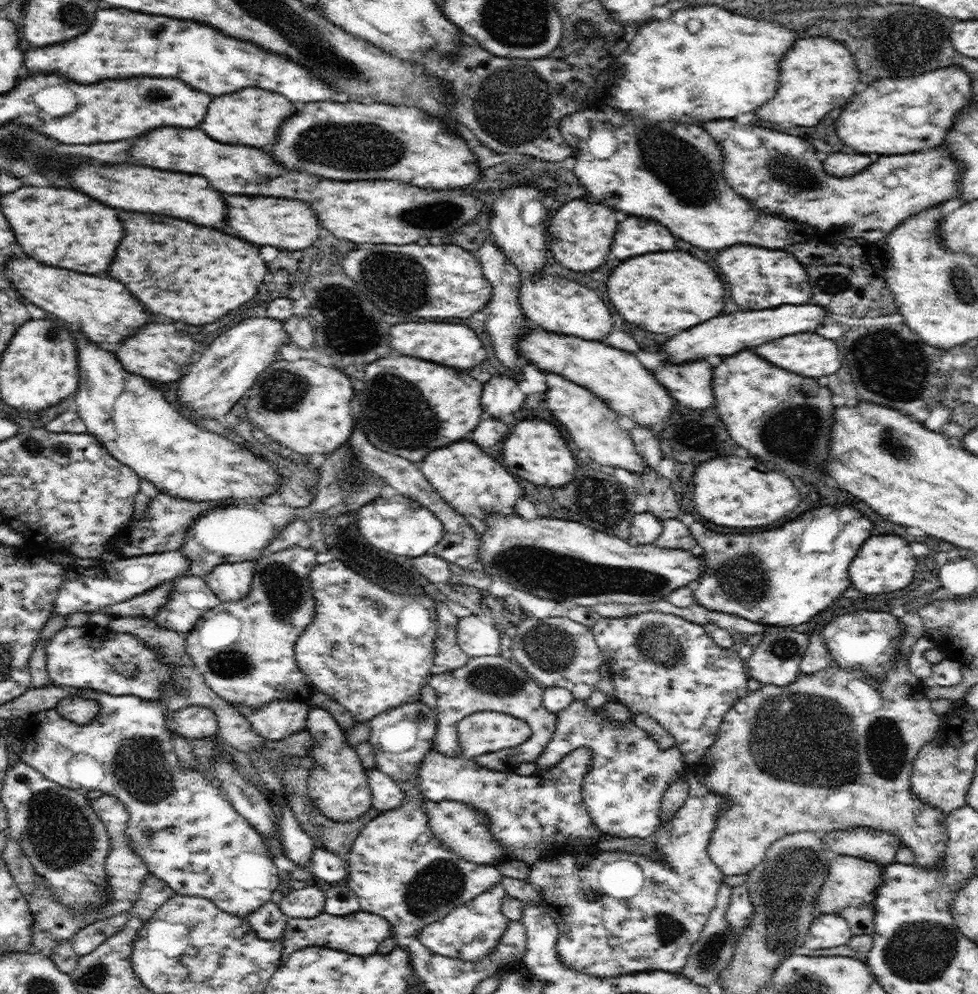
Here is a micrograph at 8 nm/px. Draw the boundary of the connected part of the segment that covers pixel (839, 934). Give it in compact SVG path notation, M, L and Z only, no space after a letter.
M821 914L811 920L809 933L805 936L805 950L834 948L849 944L853 934L848 922L839 914Z

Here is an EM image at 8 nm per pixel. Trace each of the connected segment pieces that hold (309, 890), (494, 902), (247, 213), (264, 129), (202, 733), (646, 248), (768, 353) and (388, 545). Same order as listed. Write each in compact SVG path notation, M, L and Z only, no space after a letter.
M315 886L303 887L284 895L279 907L287 917L314 918L325 911L325 892Z
M495 884L476 898L457 906L442 919L424 926L419 939L432 952L443 957L470 962L482 960L487 954L495 952L499 938L504 936L510 924L509 918L504 916L502 910L503 898L506 895L505 888L501 884Z
M228 196L226 204L226 220L242 236L252 244L270 244L284 250L299 251L308 248L318 238L318 218L314 210L300 200L288 198L272 198L272 196Z
M244 88L234 94L218 96L210 102L208 114L200 128L214 140L224 144L246 144L246 146L274 146L278 128L296 112L294 104L274 92L260 88Z
M196 705L167 712L166 724L172 734L180 733L191 739L212 737L219 726L211 708Z
M628 216L620 222L612 244L612 252L620 260L674 248L676 238L668 232L668 228L654 220L642 220L642 216Z
M812 332L766 342L756 348L756 354L784 370L802 376L830 376L841 367L834 340Z
M395 494L385 499L380 496L361 506L357 511L358 526L362 536L376 548L392 552L396 556L424 556L441 542L444 535L443 525L428 507L404 496Z

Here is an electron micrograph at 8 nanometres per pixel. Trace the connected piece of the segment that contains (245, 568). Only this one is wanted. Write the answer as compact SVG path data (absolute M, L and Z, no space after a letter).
M256 560L218 564L203 580L221 602L242 600L252 589Z

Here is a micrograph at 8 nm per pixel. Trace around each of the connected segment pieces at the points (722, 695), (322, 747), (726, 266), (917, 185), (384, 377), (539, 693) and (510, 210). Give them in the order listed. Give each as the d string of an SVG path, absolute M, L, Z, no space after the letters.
M648 611L641 612L637 615L629 617L622 617L621 619L598 619L594 626L591 628L595 636L595 641L599 646L599 650L602 652L602 657L605 657L605 664L610 666L611 679L615 684L615 696L617 700L625 704L632 712L641 713L642 711L647 712L652 718L658 721L658 724L667 730L675 738L675 745L683 753L685 761L692 766L701 758L703 754L716 742L718 738L718 731L725 714L740 700L743 696L746 696L750 690L747 687L748 672L745 662L738 656L738 650L732 650L722 648L718 646L714 640L706 634L702 625L690 622L689 620L683 619L682 617L666 614L660 611Z
M312 704L307 716L307 731L314 737L311 758L315 768L310 772L307 789L312 802L326 818L349 823L369 810L372 802L367 771L362 767L354 748L345 742L345 733L325 708Z
M736 244L734 248L722 250L716 258L724 280L730 284L732 300L738 306L748 306L752 310L774 308L780 304L806 304L812 298L808 286L808 274L798 264L798 260L786 250L768 250L748 244Z
M718 119L700 125L717 140L718 146L723 150L724 176L727 183L746 200L750 200L754 208L810 224L816 230L832 230L832 234L828 236L832 236L833 240L859 238L873 245L878 244L903 220L959 196L962 169L954 156L942 145L928 152L879 155L878 161L871 162L868 169L864 169L860 174L839 177L824 172L822 158L807 140L798 136L768 130L762 126L742 125L735 119Z
M386 356L366 366L366 404L357 422L380 450L420 462L434 448L446 446L472 432L482 416L482 384L464 370L446 368L414 356Z
M504 653L470 657L467 664L456 670L430 675L429 685L437 696L437 733L433 750L449 757L460 756L463 752L457 737L457 724L475 712L494 711L525 720L531 728L529 739L524 744L481 754L476 757L480 766L491 771L514 773L522 762L536 762L546 750L557 727L557 714L543 705L544 687L536 683L529 672L518 662Z
M510 184L502 192L502 198L493 202L490 213L489 230L495 243L504 251L507 258L518 268L522 279L529 279L532 275L544 273L546 264L546 228L544 220L548 216L546 208L542 206L544 192L534 184Z

